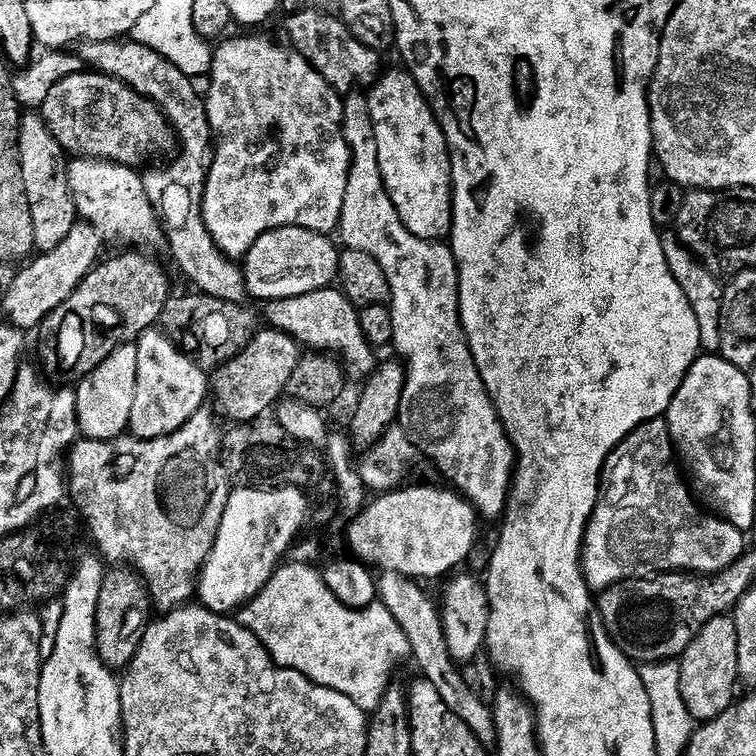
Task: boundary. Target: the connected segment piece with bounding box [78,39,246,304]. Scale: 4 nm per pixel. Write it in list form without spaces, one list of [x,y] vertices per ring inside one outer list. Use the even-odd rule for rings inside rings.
[[[123,39],[81,43],[78,55],[89,69],[115,76],[160,107],[176,133],[176,161],[165,168],[149,167],[149,172],[143,173],[143,180],[146,198],[152,203],[156,217],[164,228],[166,248],[172,251],[172,260],[180,267],[181,274],[196,287],[193,289],[231,304],[244,304],[246,289],[241,265],[228,259],[210,238],[200,209],[204,197],[204,178],[208,175],[208,165],[214,155],[214,137],[205,97],[196,93],[192,85],[195,84],[193,77],[182,74],[182,70],[178,70],[178,66],[174,66],[162,54]]]

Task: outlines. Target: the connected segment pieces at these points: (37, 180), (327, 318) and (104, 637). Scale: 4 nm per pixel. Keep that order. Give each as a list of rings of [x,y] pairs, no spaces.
[[[28,114],[20,117],[20,165],[22,166],[22,182],[26,186],[26,198],[30,202],[30,218],[34,226],[34,242],[36,252],[43,254],[54,250],[74,230],[78,223],[78,215],[74,198],[67,180],[68,163],[64,148],[50,134],[43,115]]]
[[[329,286],[289,300],[270,300],[263,308],[271,327],[290,334],[305,349],[335,356],[351,379],[353,376],[358,382],[364,382],[377,368],[377,353],[363,336],[359,311],[344,297],[339,287]]]
[[[116,566],[105,571],[96,615],[96,649],[105,666],[113,670],[127,669],[134,654],[138,654],[138,646],[142,646],[142,638],[153,616],[152,598],[139,572],[128,566]]]

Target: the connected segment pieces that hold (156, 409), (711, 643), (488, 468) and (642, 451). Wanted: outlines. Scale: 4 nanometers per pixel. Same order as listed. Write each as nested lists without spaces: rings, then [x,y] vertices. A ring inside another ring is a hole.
[[[163,331],[143,332],[135,341],[138,354],[137,386],[134,407],[130,409],[128,423],[131,435],[140,440],[153,440],[174,434],[194,413],[205,407],[204,399],[210,396],[210,376],[199,368],[189,356],[177,348],[176,343]]]
[[[719,616],[710,620],[692,639],[679,661],[679,685],[693,721],[706,723],[720,716],[735,701],[738,670],[738,634],[733,617]]]
[[[348,180],[346,182],[346,198],[342,202],[338,236],[341,241],[343,241],[342,239],[345,240],[343,243],[347,247],[354,250],[366,250],[366,254],[370,254],[370,258],[375,258],[382,266],[382,271],[386,274],[386,282],[390,282],[390,294],[392,295],[390,309],[393,320],[393,338],[391,343],[394,345],[394,348],[400,351],[398,353],[399,359],[407,369],[405,388],[402,390],[398,424],[405,431],[405,434],[408,435],[410,442],[417,448],[418,452],[424,456],[425,454],[428,455],[436,463],[437,470],[449,480],[447,483],[455,491],[459,492],[483,519],[485,516],[488,520],[499,521],[503,517],[504,509],[508,506],[508,493],[512,490],[512,474],[516,466],[516,449],[508,441],[508,435],[504,433],[500,416],[496,413],[496,408],[492,405],[492,400],[488,396],[486,389],[484,389],[480,371],[474,362],[472,351],[468,345],[468,339],[464,336],[464,327],[460,324],[460,279],[458,278],[456,259],[451,247],[444,242],[423,240],[414,234],[410,234],[410,230],[404,228],[402,218],[398,218],[398,210],[394,210],[394,202],[390,202],[390,194],[382,180]]]
[[[657,418],[635,428],[608,455],[600,497],[584,532],[580,566],[588,587],[599,594],[624,580],[643,580],[666,572],[721,572],[744,555],[744,540],[745,533],[709,514],[694,499],[678,467],[667,419]]]

